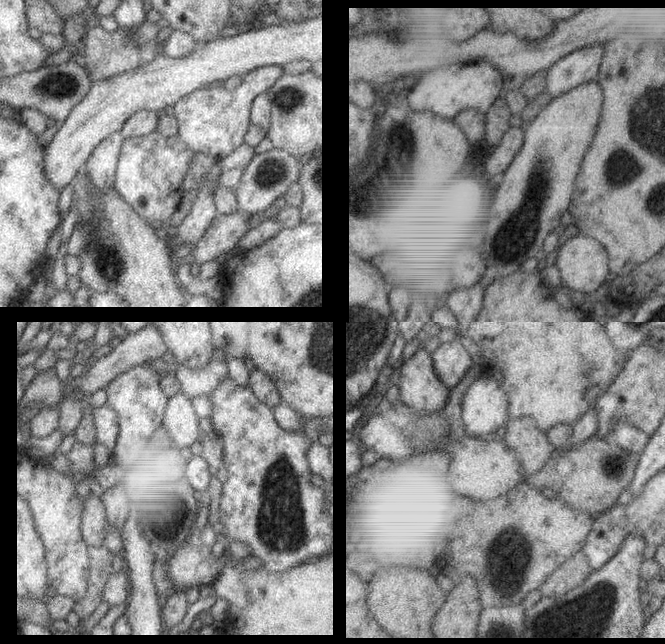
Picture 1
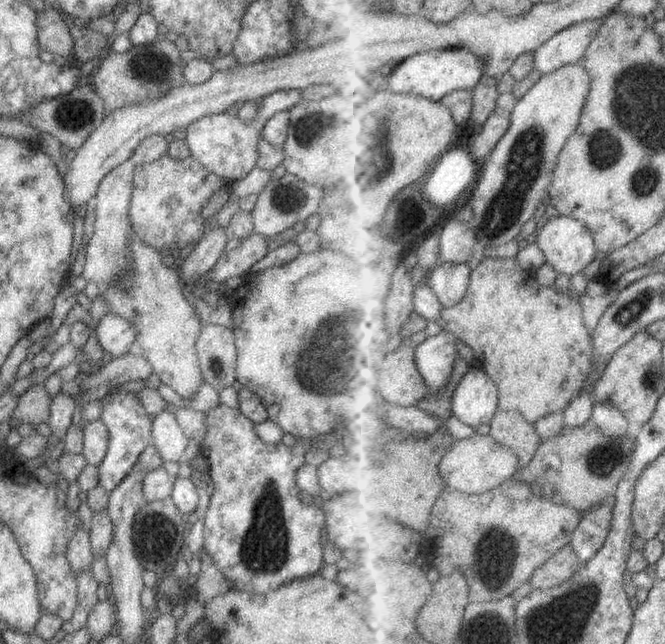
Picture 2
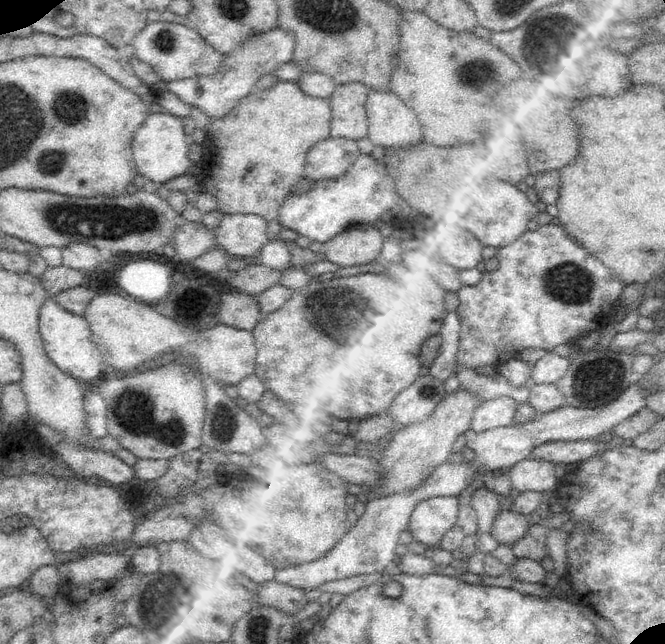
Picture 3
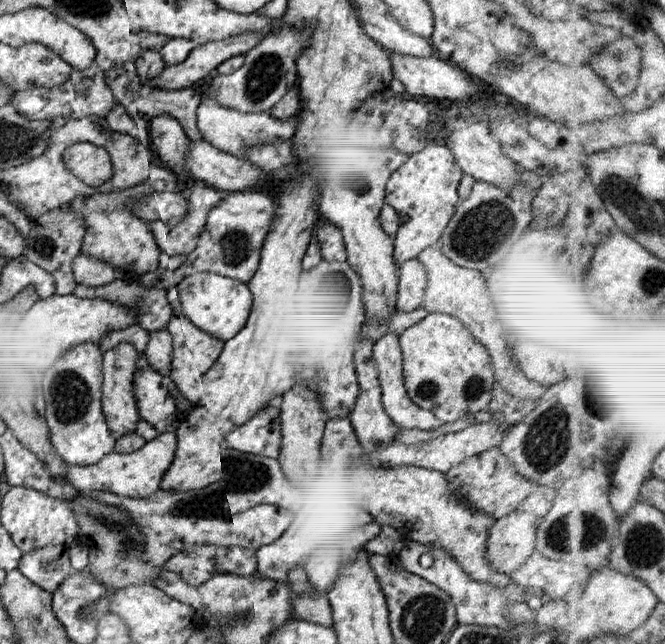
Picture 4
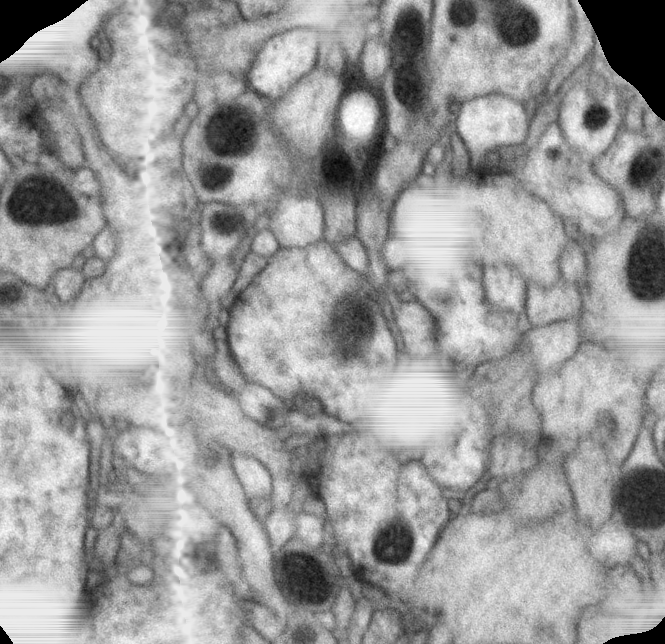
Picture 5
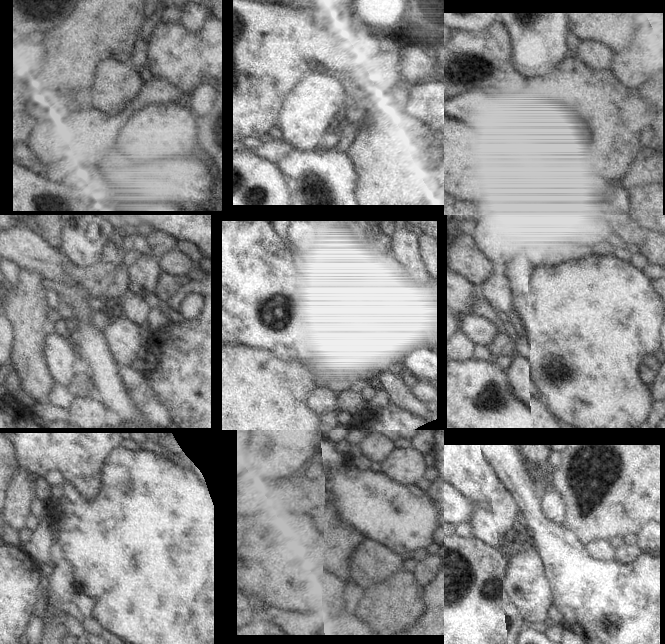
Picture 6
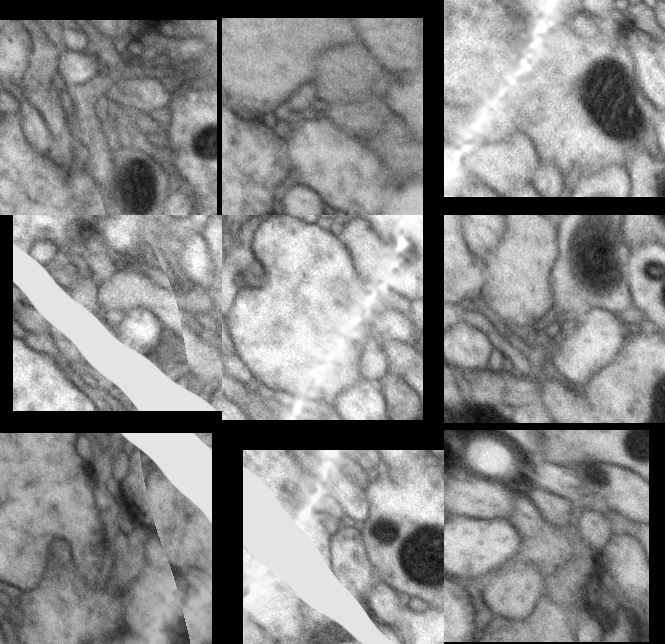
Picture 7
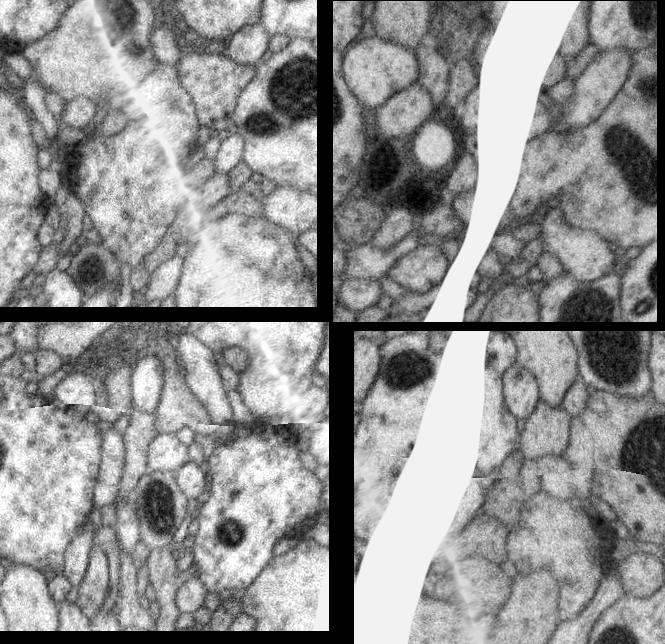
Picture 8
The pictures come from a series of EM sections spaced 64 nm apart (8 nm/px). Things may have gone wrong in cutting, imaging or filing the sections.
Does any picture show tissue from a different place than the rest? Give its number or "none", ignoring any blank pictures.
4

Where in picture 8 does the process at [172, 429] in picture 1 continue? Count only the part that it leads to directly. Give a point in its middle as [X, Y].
[147, 375]

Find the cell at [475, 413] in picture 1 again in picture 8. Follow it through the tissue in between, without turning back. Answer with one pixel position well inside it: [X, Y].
[521, 392]

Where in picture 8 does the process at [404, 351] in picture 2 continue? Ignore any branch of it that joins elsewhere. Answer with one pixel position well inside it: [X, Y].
[363, 367]

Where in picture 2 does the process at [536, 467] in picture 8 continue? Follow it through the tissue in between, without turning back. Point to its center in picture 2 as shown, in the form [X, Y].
[474, 466]

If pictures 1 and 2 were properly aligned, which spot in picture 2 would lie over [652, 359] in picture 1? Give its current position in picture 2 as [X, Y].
[638, 356]

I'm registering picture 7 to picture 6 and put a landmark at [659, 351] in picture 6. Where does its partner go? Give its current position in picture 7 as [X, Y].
[238, 286]

